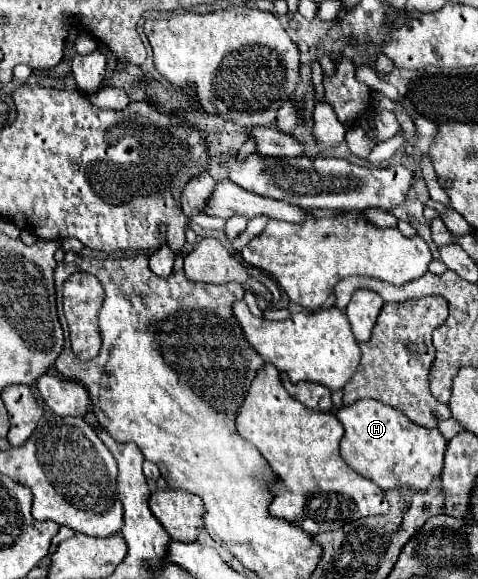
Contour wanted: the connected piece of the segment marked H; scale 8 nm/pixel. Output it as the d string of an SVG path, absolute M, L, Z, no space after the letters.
M361 399L349 407L341 407L337 419L345 431L339 443L343 461L381 489L413 485L423 491L441 475L447 441L439 429L415 425L401 411L377 399Z

